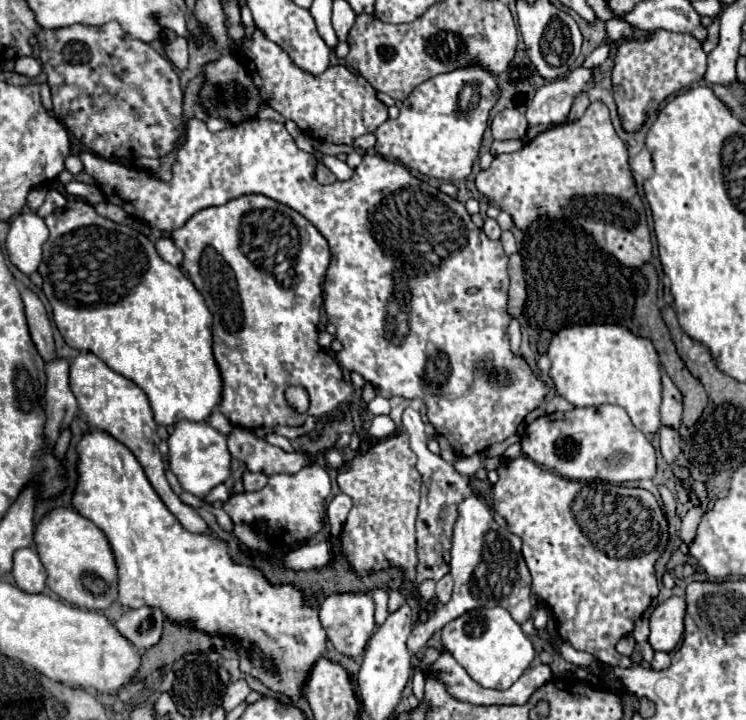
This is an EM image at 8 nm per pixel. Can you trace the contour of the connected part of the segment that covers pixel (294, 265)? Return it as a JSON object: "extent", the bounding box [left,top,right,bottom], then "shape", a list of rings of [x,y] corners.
{"extent":[171,194,355,430],"shape":[[[247,194],[247,196],[239,196],[223,206],[211,206],[211,208],[205,208],[205,210],[199,210],[197,214],[193,214],[185,226],[177,228],[171,232],[171,240],[175,242],[177,248],[183,250],[185,258],[183,258],[183,268],[187,270],[191,282],[195,284],[195,288],[203,294],[205,298],[205,304],[209,308],[209,312],[213,314],[213,352],[215,352],[215,360],[221,368],[221,374],[223,374],[223,400],[219,404],[219,412],[229,418],[229,422],[237,428],[245,428],[245,430],[255,430],[255,428],[261,428],[261,426],[275,426],[275,424],[281,424],[281,426],[303,426],[305,424],[305,416],[299,414],[297,410],[293,410],[287,402],[285,402],[285,388],[287,386],[305,386],[309,396],[311,396],[311,406],[309,406],[309,416],[315,416],[323,422],[329,422],[331,420],[331,412],[337,412],[337,408],[341,404],[351,404],[353,402],[353,394],[355,394],[355,388],[351,382],[345,382],[343,380],[343,374],[341,374],[341,368],[339,364],[317,344],[317,324],[321,320],[321,308],[323,308],[323,280],[325,280],[325,270],[329,266],[329,246],[327,246],[327,240],[321,236],[321,232],[307,220],[303,218],[299,212],[295,212],[293,208],[285,206],[285,204],[279,204],[267,196],[261,196],[261,194]]]}

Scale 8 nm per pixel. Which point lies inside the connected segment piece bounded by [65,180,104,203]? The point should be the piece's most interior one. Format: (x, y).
(79, 189)

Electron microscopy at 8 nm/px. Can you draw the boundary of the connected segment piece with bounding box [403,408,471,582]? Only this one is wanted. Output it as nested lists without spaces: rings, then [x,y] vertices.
[[[407,408],[403,412],[403,428],[411,438],[411,450],[417,454],[417,470],[423,476],[421,486],[421,504],[419,504],[419,516],[417,516],[417,582],[423,580],[439,580],[443,574],[449,572],[449,550],[451,550],[451,536],[453,526],[457,522],[457,506],[465,498],[471,496],[471,488],[467,484],[467,478],[463,478],[459,472],[455,472],[453,464],[445,462],[441,456],[435,456],[427,448],[427,436],[425,426],[421,422],[421,414],[413,408]]]

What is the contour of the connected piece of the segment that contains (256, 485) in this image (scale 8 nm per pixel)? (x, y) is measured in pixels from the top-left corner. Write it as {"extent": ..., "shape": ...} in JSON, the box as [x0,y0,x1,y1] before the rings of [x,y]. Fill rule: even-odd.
{"extent":[243,472,265,492],"shape":[[[243,472],[243,484],[247,492],[257,492],[265,486],[265,474],[253,474],[253,472]]]}

